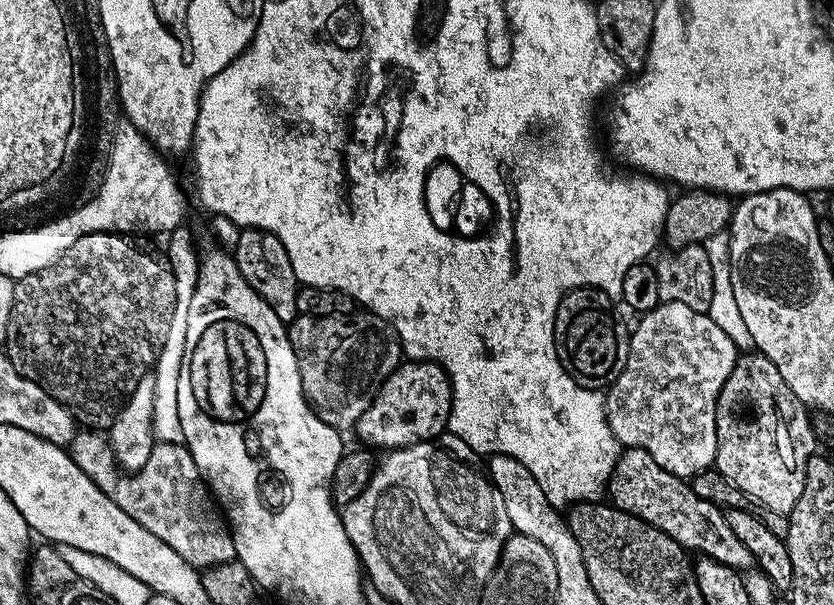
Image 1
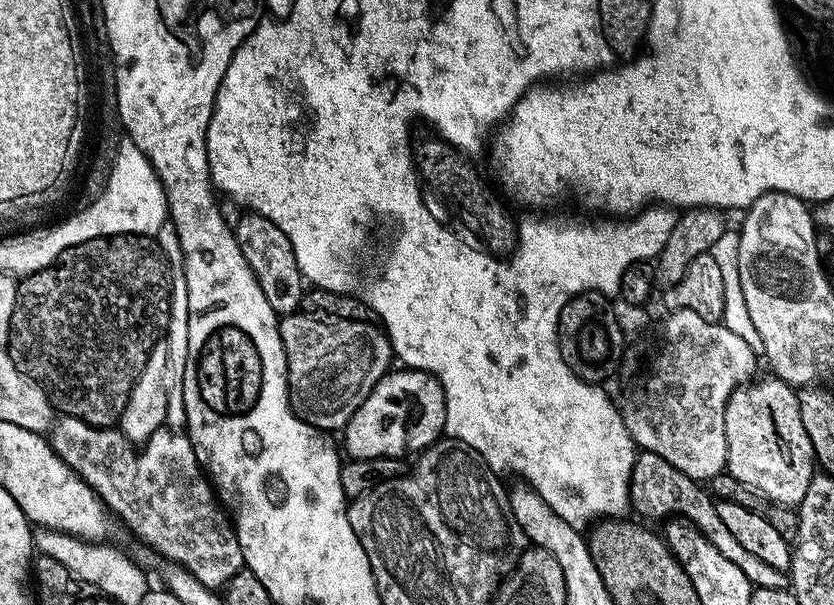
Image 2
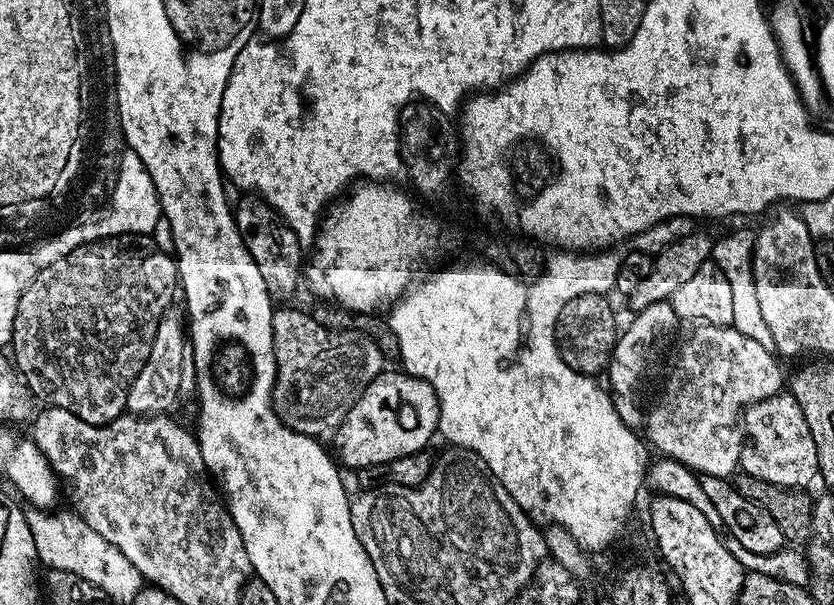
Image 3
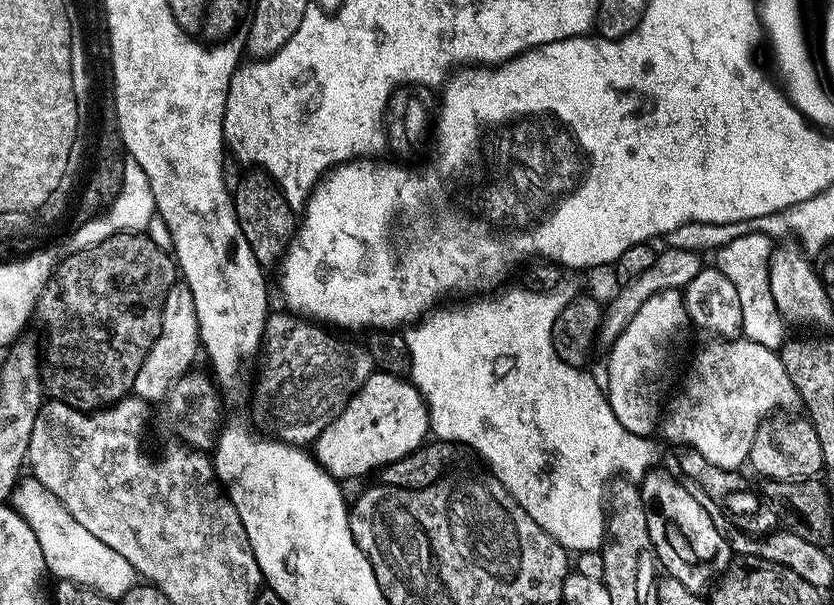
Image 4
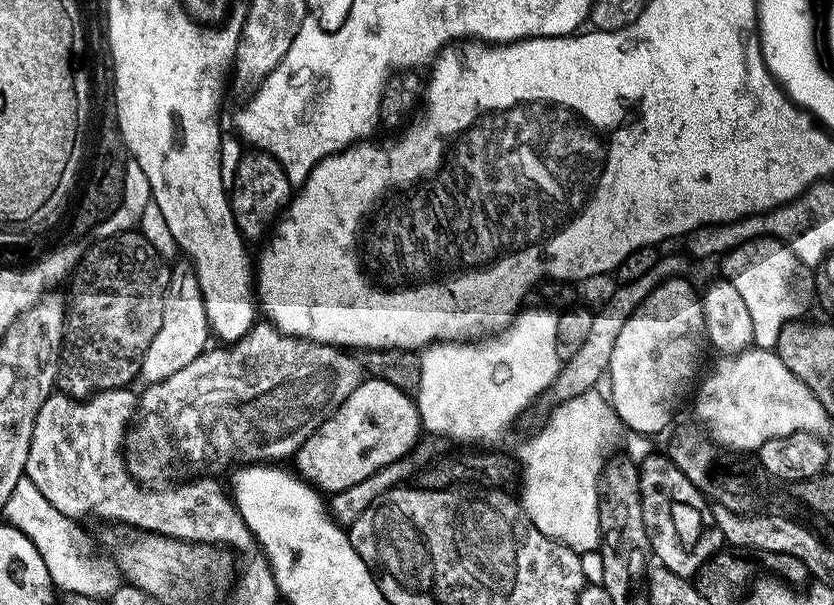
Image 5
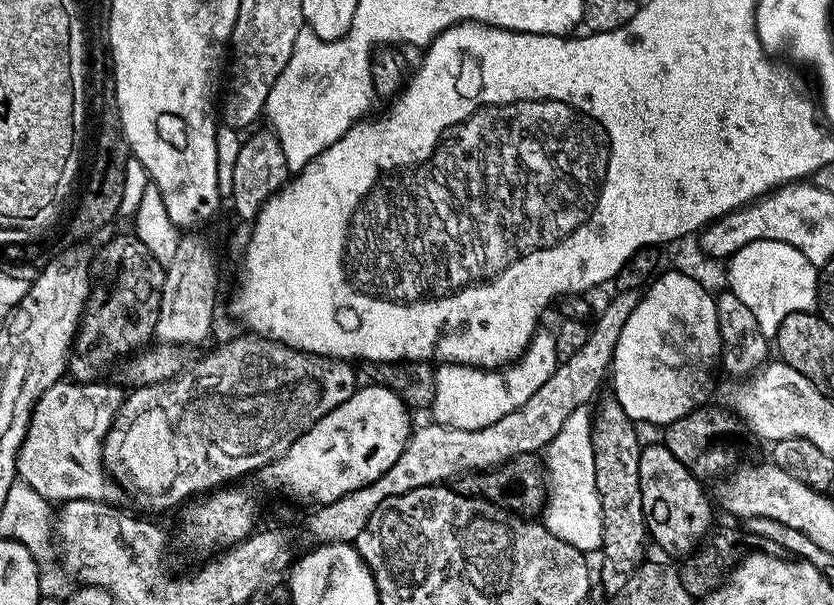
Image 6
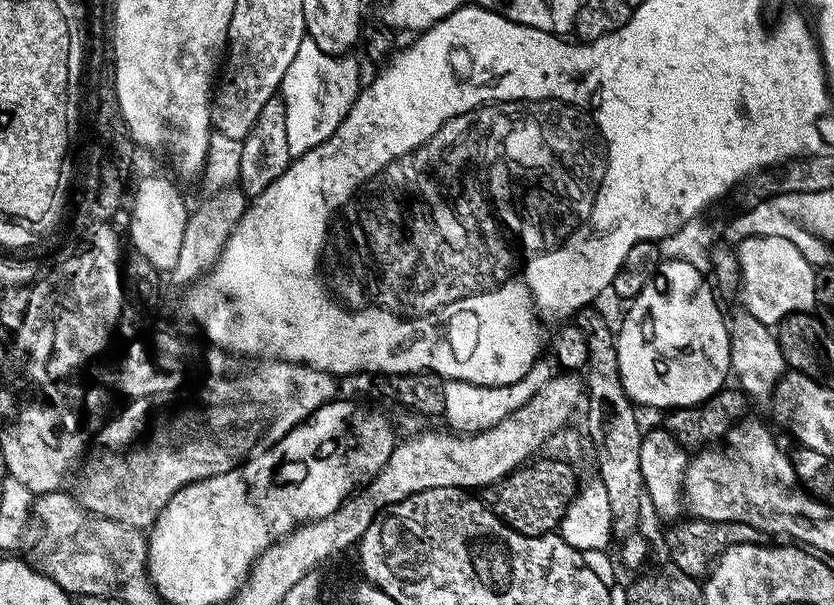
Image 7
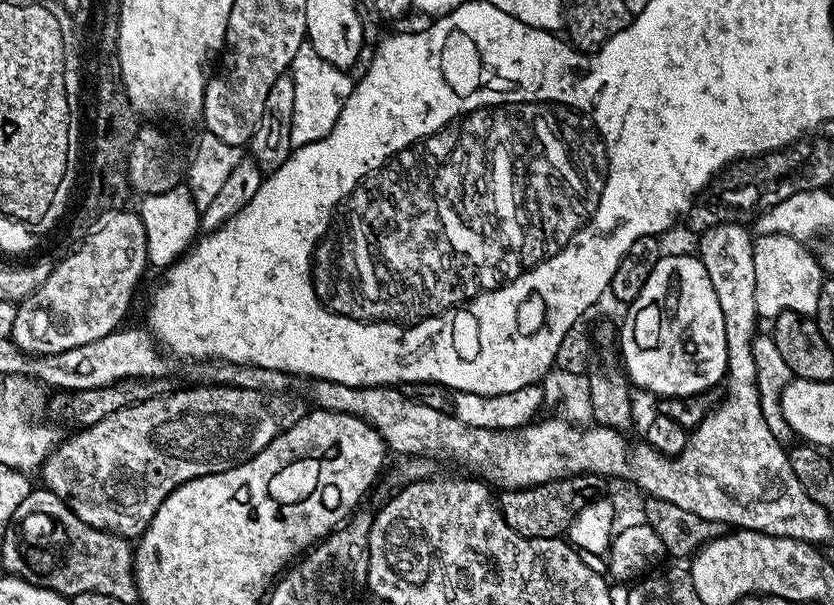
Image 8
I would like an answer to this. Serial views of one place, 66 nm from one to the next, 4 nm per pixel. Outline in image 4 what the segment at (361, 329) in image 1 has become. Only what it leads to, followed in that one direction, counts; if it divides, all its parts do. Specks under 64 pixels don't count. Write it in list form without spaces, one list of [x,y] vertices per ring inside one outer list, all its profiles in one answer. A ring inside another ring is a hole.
[[[287,310],[269,311],[268,320],[264,323],[264,338],[262,341],[262,357],[264,365],[259,365],[258,376],[254,384],[254,396],[260,404],[272,404],[272,424],[276,427],[275,435],[285,444],[308,446],[316,437],[342,414],[342,410],[350,402],[353,394],[360,389],[374,371],[372,353],[367,347],[359,348],[356,344],[347,344],[339,340],[327,327],[301,318]]]

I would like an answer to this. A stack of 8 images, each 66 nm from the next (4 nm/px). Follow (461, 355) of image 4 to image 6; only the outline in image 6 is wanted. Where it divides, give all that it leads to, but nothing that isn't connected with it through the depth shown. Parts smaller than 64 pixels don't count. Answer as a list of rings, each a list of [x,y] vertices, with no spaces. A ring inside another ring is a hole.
[[[552,334],[533,336],[528,351],[499,370],[441,363],[435,369],[436,393],[430,409],[431,419],[458,430],[478,430],[485,424],[498,422],[498,418],[506,418],[506,414],[518,410],[522,402],[526,402],[526,398],[530,398],[530,394],[534,394],[534,390],[552,376],[557,363],[556,337]],[[587,407],[574,410],[574,414],[566,418],[562,430],[558,430],[558,434],[549,442],[542,456],[542,463],[546,469],[546,499],[542,509],[542,523],[550,530],[550,534],[554,534],[554,538],[574,546],[585,554],[599,553],[602,549],[602,506],[599,504],[594,478],[593,417],[593,413]]]

